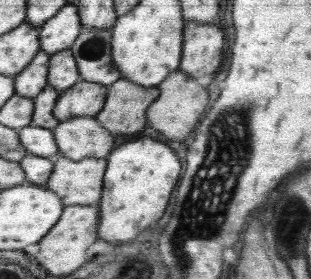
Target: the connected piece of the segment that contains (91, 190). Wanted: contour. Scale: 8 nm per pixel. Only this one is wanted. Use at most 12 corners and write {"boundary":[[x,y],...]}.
{"boundary":[[61,156],[45,186],[66,206],[98,204],[106,158]]}

